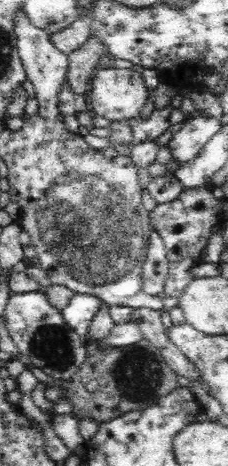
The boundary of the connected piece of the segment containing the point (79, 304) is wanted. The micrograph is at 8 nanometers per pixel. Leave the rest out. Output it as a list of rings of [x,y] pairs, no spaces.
[[[76,294],[62,311],[63,320],[77,335],[87,338],[93,317],[101,305],[103,302],[93,295]]]

